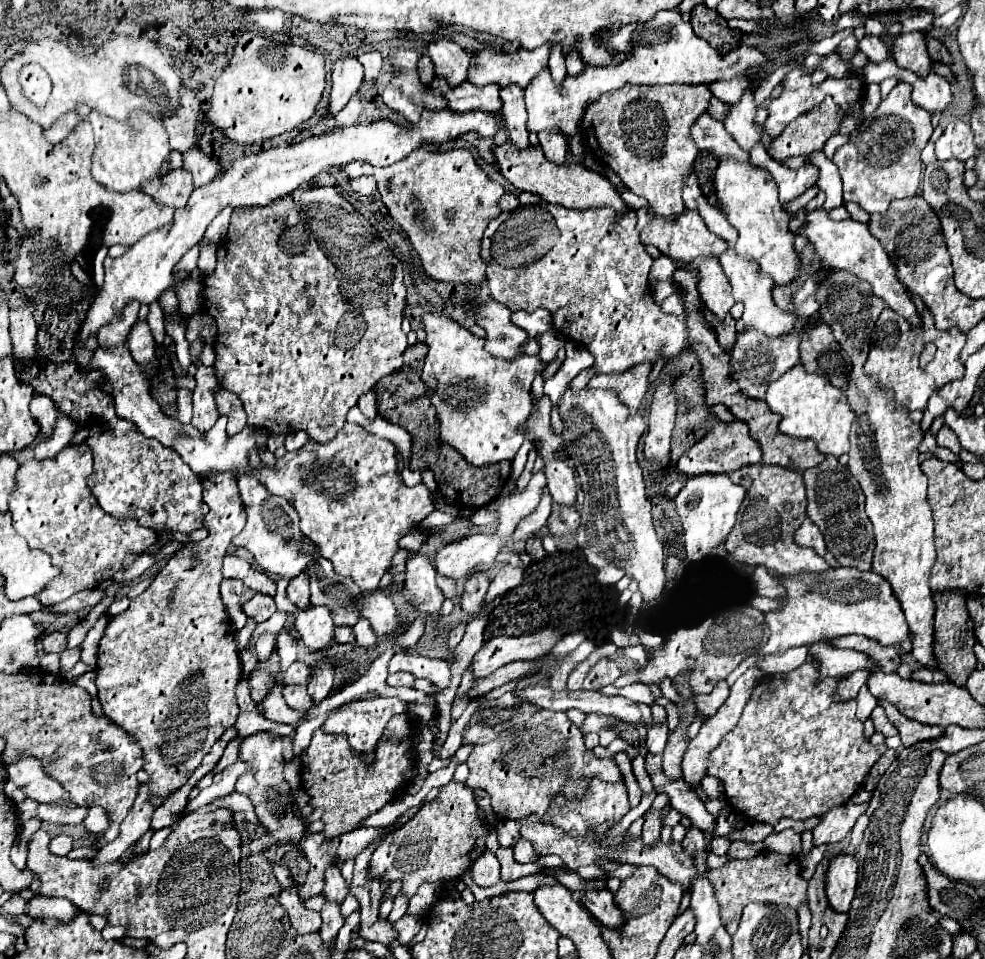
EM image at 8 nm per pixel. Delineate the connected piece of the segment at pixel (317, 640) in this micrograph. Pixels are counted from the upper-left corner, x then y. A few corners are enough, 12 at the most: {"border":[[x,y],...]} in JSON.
{"border":[[289,577],[276,582],[277,609],[294,616],[295,630],[311,650],[331,644],[335,632],[325,606],[298,609],[286,597]]}

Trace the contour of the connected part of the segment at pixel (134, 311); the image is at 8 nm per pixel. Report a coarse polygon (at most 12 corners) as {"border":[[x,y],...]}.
{"border":[[139,302],[125,308],[97,332],[101,348],[125,344],[129,326],[137,322]]}

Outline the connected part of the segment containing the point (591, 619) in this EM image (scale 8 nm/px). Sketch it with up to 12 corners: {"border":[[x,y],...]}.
{"border":[[583,550],[533,560],[485,640],[553,628],[597,646],[625,626]]}

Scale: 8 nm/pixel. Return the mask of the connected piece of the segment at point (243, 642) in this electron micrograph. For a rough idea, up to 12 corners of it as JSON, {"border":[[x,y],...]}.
{"border":[[247,620],[247,626],[237,630],[237,648],[245,650],[255,622]]}

